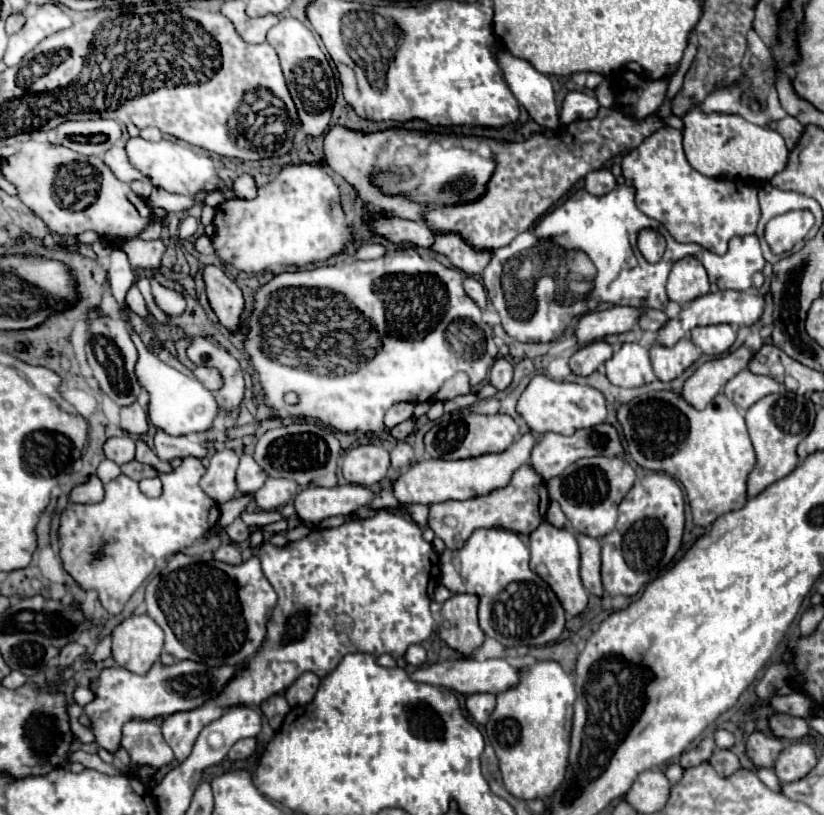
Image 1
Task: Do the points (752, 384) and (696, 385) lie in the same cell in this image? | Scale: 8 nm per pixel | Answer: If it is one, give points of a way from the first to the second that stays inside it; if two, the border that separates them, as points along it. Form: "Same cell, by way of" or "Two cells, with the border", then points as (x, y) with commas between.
Two cells, with the border (722, 391), (726, 383), (734, 375), (748, 368)

